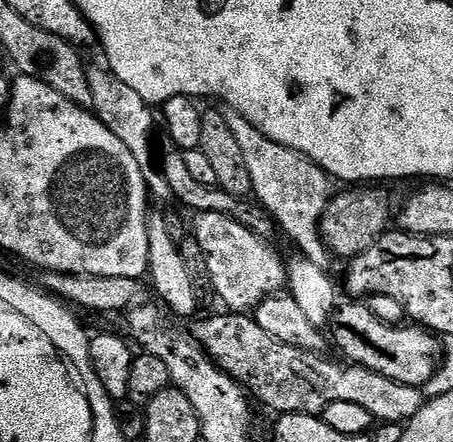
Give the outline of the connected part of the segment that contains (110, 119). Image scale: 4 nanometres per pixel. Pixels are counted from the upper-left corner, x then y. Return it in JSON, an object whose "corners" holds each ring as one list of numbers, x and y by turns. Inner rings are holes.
{"corners":[[90,68,87,76,89,77,90,93,93,96,92,111,95,112,95,115,106,125,109,131,116,134,128,146,129,151,133,153,133,157,141,165,142,171,146,173,150,196,154,200,155,198,161,201,172,200,174,195,169,183,163,179,158,170,153,171,151,168,151,133,155,131,155,126,151,121,152,106,106,68]]}

